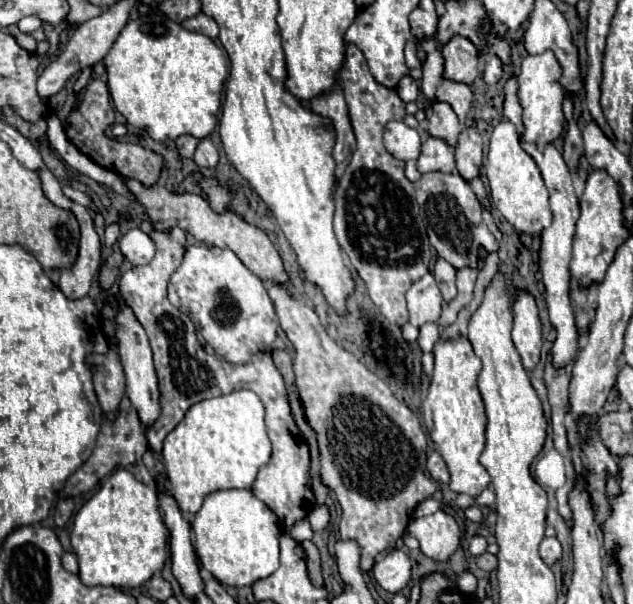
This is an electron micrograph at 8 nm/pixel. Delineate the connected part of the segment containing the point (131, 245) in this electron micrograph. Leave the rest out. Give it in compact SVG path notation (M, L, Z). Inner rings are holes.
M132 228L128 234L124 234L118 240L118 244L120 244L120 252L132 266L148 264L156 252L154 242L140 228Z

